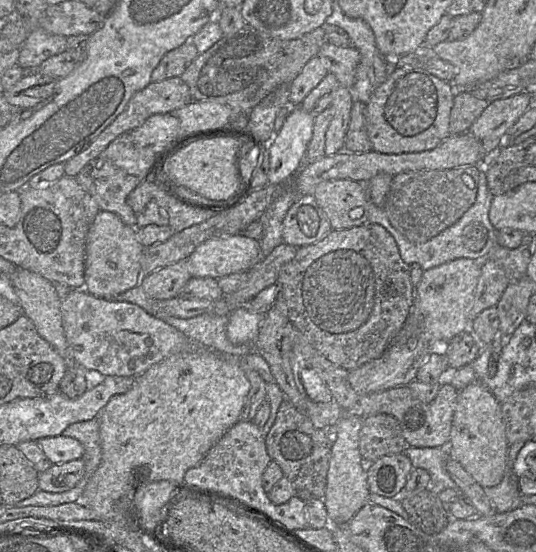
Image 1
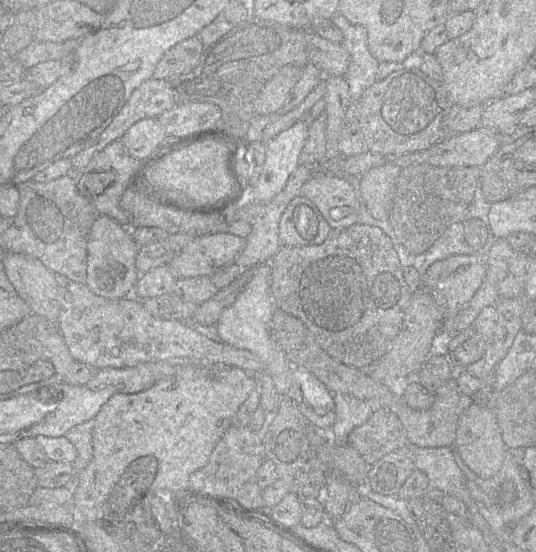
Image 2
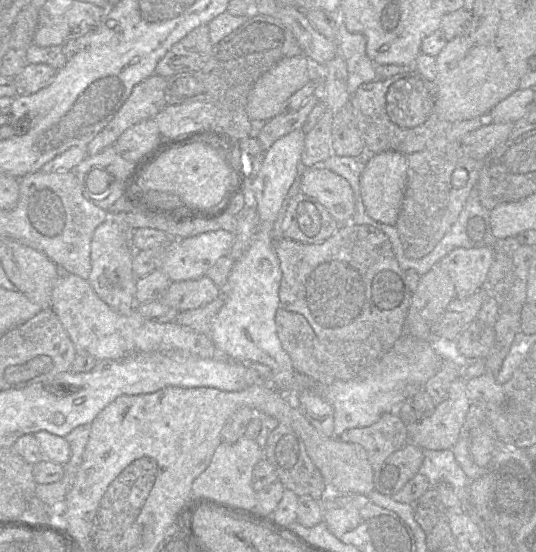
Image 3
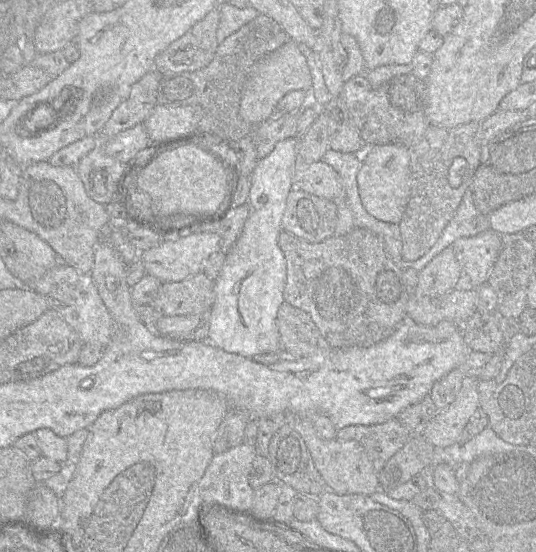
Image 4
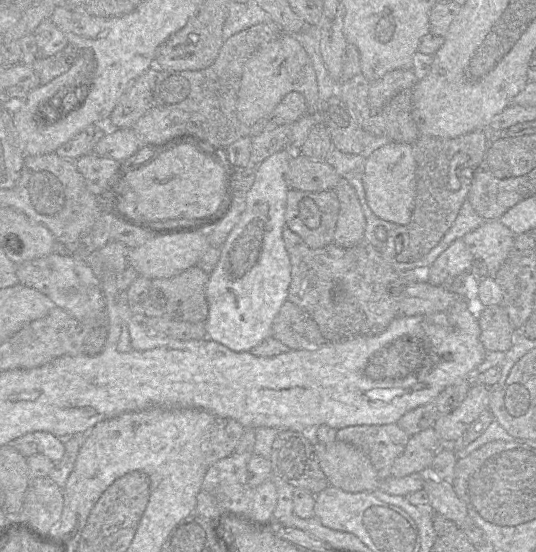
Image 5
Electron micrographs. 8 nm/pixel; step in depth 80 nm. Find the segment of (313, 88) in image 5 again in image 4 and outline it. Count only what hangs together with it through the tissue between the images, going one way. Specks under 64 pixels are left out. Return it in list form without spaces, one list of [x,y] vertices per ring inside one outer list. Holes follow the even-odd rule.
[[[293,40],[268,54],[255,63],[248,73],[244,84],[239,114],[249,125],[260,125],[272,115],[279,101],[291,91],[309,92],[312,87],[312,77],[306,57],[301,53],[298,44]]]

